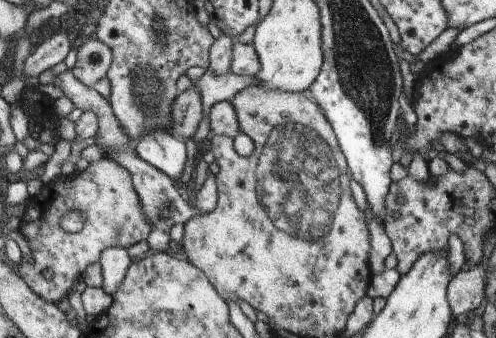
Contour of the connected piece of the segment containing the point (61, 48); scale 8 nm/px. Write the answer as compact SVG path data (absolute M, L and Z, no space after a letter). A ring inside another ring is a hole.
M60 32L35 47L24 61L24 73L26 76L38 77L46 69L55 67L57 63L64 61L71 49L69 33Z

